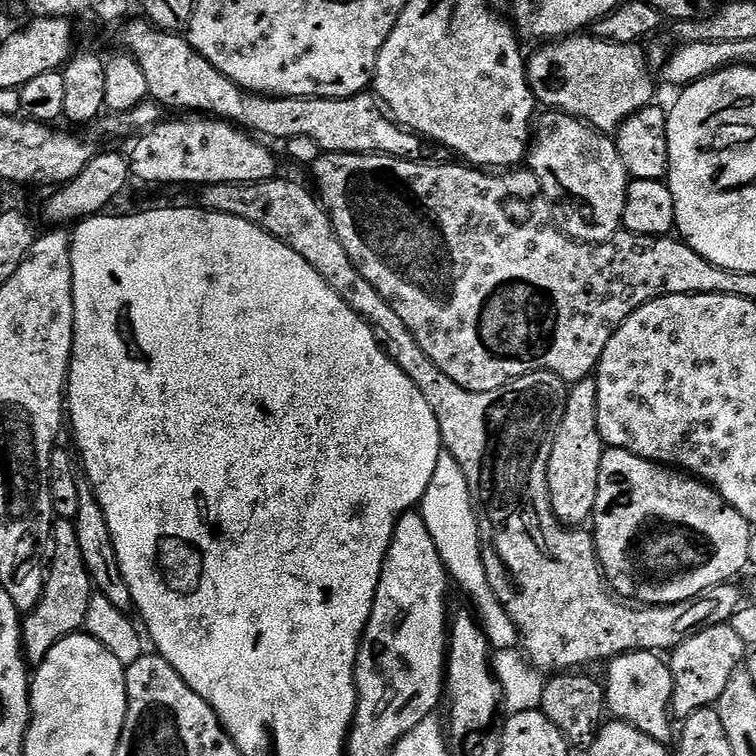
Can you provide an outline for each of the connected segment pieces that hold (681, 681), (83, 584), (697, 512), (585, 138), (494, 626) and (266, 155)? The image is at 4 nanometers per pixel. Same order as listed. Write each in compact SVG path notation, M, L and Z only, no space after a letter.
M731 623L719 624L703 628L698 634L686 638L670 653L672 669L672 713L683 718L694 714L694 710L702 710L715 705L720 699L722 690L726 690L726 682L730 682L732 673L745 663L746 645L742 638L732 629Z
M57 519L52 526L44 593L38 606L23 617L20 625L20 645L24 648L24 659L29 665L39 666L46 654L50 654L50 650L54 650L54 646L62 642L62 638L77 635L84 628L86 610L90 610L90 598L93 594L94 585L86 570L82 550L78 547L76 525L71 520Z
M608 448L602 458L602 470L598 474L598 498L592 511L591 527L594 529L596 541L596 559L600 562L600 569L604 572L604 579L608 587L624 602L635 602L640 606L659 606L662 604L677 604L692 600L719 584L726 584L737 579L736 575L748 564L748 555L752 552L752 532L749 522L738 514L721 498L716 489L693 478L688 474L681 474L671 467L656 463L655 460L638 458L621 448Z
M545 111L539 117L526 164L538 178L544 197L555 205L554 219L570 239L601 244L621 231L630 177L611 135L565 112Z
M446 450L441 451L438 466L434 466L430 486L426 486L426 494L420 499L418 511L426 522L426 530L430 530L430 538L434 538L434 546L438 546L438 554L455 587L457 584L472 599L471 607L480 621L481 628L484 629L489 644L496 650L516 648L521 643L520 632L514 626L510 614L506 614L502 602L498 602L492 587L488 585L480 542L480 517L477 516L476 505L472 502L466 474L462 474L458 458L454 458Z
M176 118L180 120L172 120L160 122L157 126L148 129L139 137L140 141L133 146L130 151L130 172L133 177L136 176L140 180L145 180L148 184L200 184L199 186L207 186L209 184L221 184L222 182L230 182L231 184L249 184L250 182L258 182L259 180L271 180L277 175L276 160L272 157L272 152L267 148L267 143L261 142L255 135L249 134L243 128L237 128L234 124L229 124L226 120L218 120L215 118Z

